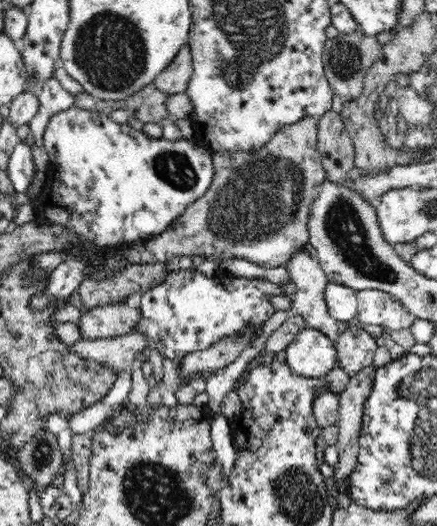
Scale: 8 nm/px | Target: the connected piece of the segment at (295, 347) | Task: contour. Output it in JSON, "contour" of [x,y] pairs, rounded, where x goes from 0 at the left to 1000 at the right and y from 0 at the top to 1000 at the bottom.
{"contour":[[[696,624],[654,662],[661,702],[696,719],[739,719],[767,696],[767,652],[725,625]]]}

